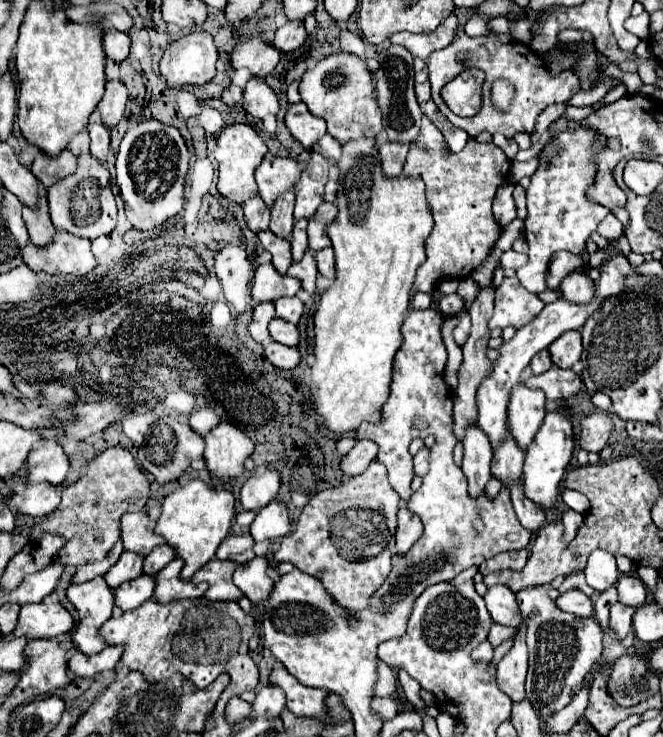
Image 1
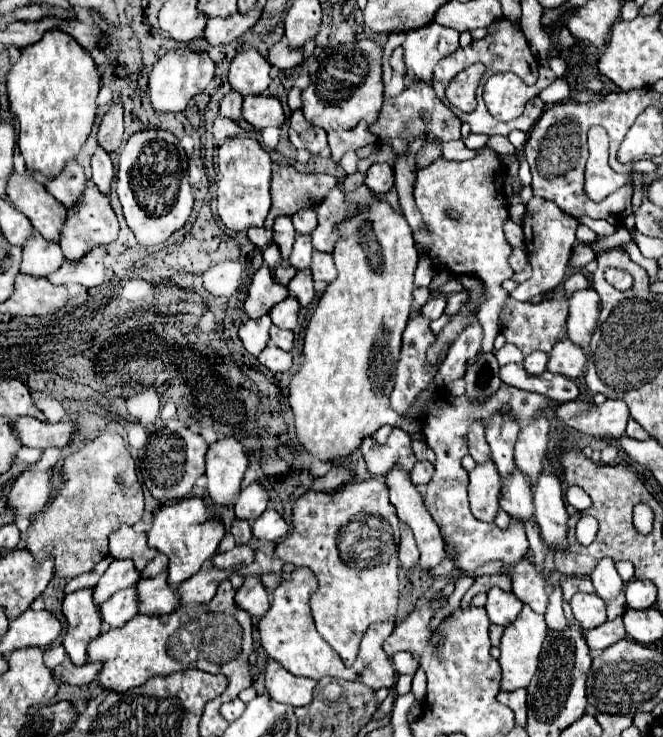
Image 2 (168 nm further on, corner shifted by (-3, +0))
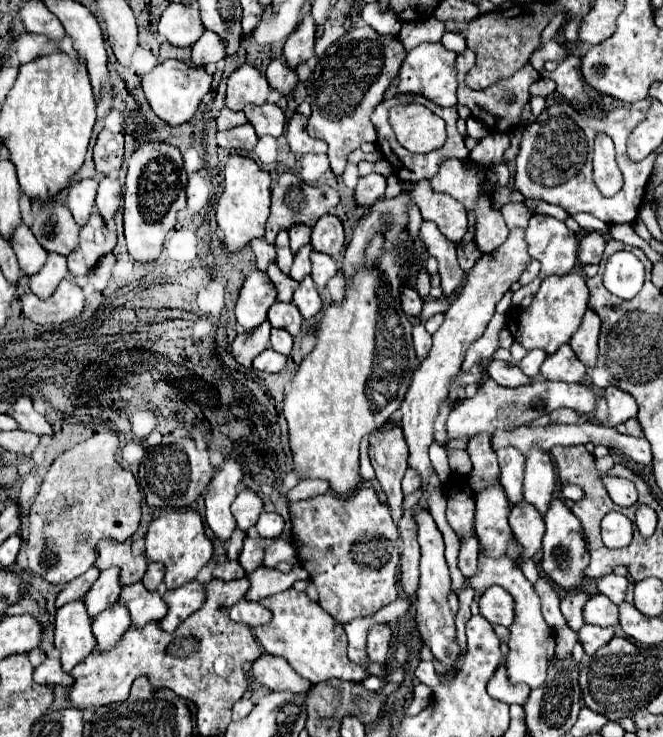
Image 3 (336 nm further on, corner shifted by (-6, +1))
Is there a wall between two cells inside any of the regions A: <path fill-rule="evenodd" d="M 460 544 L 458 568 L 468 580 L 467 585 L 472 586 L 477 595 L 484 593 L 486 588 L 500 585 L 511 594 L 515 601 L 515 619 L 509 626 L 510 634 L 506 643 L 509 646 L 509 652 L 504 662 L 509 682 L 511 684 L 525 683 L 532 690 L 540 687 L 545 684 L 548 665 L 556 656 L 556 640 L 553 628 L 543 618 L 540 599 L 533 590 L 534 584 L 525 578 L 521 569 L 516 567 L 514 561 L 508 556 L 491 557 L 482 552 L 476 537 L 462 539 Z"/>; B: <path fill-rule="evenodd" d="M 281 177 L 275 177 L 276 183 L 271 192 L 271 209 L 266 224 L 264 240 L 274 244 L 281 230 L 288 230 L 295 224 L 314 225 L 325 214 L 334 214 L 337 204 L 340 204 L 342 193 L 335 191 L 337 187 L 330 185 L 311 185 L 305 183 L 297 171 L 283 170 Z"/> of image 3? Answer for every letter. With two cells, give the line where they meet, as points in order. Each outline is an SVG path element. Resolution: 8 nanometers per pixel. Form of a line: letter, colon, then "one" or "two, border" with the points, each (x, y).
A: two, border (480, 550), (478, 552), (476, 571), (467, 579)
B: one

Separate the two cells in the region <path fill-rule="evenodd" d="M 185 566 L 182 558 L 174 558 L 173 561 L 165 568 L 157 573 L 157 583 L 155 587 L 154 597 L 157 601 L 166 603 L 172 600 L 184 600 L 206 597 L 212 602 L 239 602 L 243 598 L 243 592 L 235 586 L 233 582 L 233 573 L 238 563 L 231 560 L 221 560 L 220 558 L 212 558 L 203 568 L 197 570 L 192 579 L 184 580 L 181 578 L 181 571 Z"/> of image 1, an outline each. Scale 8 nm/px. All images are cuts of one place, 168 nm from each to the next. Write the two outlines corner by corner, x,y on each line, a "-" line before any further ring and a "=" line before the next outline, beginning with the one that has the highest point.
182,558
173,561
157,573
157,583
154,597
157,601
166,603
172,600
195,599
204,597
209,588
207,582
195,583
192,579
181,578
181,571
185,566
=
212,558
203,568
195,572
192,581
209,584
204,597
212,602
239,602
244,595
233,582
233,573
237,566
238,563
231,560

